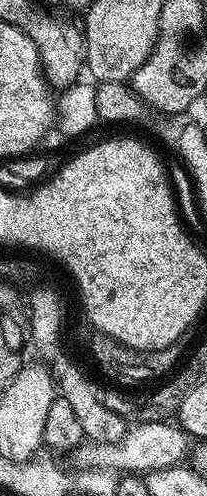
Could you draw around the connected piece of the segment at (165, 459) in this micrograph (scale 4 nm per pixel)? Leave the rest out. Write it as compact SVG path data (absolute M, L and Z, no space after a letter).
M146 421L126 428L125 434L114 445L96 445L94 443L81 443L72 450L77 460L78 470L89 471L94 467L104 467L109 471L125 469L129 475L152 475L158 469L172 469L186 460L191 449L191 441L184 429L176 423L169 421Z

